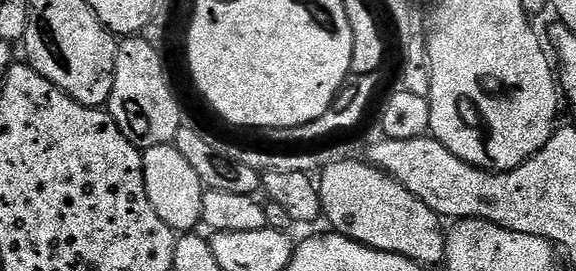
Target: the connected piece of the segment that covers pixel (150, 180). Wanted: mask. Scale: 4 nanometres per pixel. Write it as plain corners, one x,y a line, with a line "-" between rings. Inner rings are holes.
168,143
147,149
143,152
141,160
151,209
155,209
155,213
159,213
159,217
163,217
163,221
173,232
196,232
202,226
203,197
207,188
202,183
199,173
195,173
195,169
191,169
187,157
183,157
183,153
179,153
179,149
173,143

